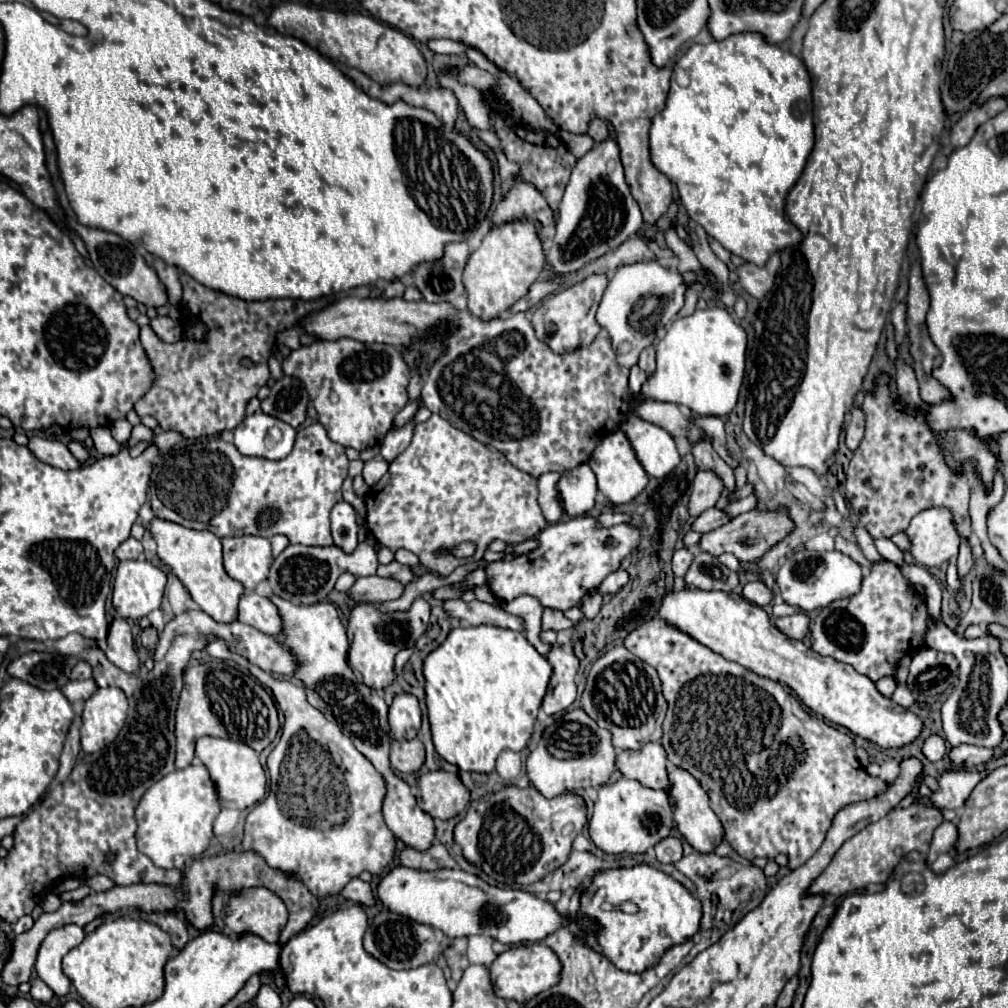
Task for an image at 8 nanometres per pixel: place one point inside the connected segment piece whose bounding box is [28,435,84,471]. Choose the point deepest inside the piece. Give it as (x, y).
(51, 451)

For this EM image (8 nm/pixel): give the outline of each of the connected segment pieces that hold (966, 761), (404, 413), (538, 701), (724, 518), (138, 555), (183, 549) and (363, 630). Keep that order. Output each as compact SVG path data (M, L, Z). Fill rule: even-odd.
M960 745L950 751L950 759L958 767L978 767L990 761L994 755L994 749L988 747L976 747L976 745Z
M414 401L414 403L408 403L408 405L396 415L396 419L394 419L394 427L392 427L392 429L400 429L408 419L412 419L414 413L416 413L416 409L418 409L418 403L416 403L416 401Z
M492 625L458 627L452 629L446 641L424 659L424 677L428 719L434 747L440 757L452 765L458 765L462 771L492 773L502 751L510 749L520 753L532 737L538 711L548 693L552 665L528 643L526 635L520 631Z
M712 507L712 509L706 509L698 519L694 519L692 529L700 531L700 533L708 533L708 531L714 531L714 529L726 525L730 519L732 517L726 511L718 509L718 507Z
M134 537L126 539L118 549L116 549L116 558L119 561L129 560L129 559L142 559L144 555L144 549L142 549L142 543Z
M158 517L152 521L152 537L158 543L158 557L166 563L172 573L184 583L190 597L198 603L198 607L208 613L218 623L232 623L238 619L238 601L244 595L244 585L240 581L228 577L222 565L222 543L210 531L194 531L172 521L160 521Z
M418 597L410 609L382 613L378 603L356 603L350 609L348 635L350 635L350 653L348 663L354 671L362 675L362 681L372 689L384 689L394 679L394 659L398 651L414 647L416 641L428 631L430 621L430 603L424 597Z

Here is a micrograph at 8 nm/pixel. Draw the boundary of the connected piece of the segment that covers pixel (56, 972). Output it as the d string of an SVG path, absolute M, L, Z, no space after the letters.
M64 925L60 929L54 929L46 935L46 939L40 945L38 959L36 959L36 971L38 977L58 995L64 997L70 991L70 979L62 971L62 957L78 947L84 941L84 929L78 925Z

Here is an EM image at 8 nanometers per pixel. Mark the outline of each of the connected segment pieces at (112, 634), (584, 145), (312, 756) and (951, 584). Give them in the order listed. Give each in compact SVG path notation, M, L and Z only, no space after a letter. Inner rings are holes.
M114 619L108 631L108 645L106 645L106 657L122 671L136 675L140 669L140 659L134 649L132 629L124 619Z
M560 133L560 139L564 141L564 145L570 149L570 153L580 159L584 157L592 147L594 147L594 139L590 135L574 135L574 133Z
M222 637L208 639L204 651L210 657L230 659L248 669L272 691L286 719L280 743L268 757L270 793L248 813L242 847L262 855L268 865L298 875L314 897L338 895L362 871L370 871L372 875L386 873L396 861L398 841L382 817L384 777L338 725L326 721L308 703L302 685L276 679L252 665L246 657L230 651Z
M949 563L947 573L946 573L946 581L949 588L953 589L957 593L962 589L963 583L961 582L956 565Z

